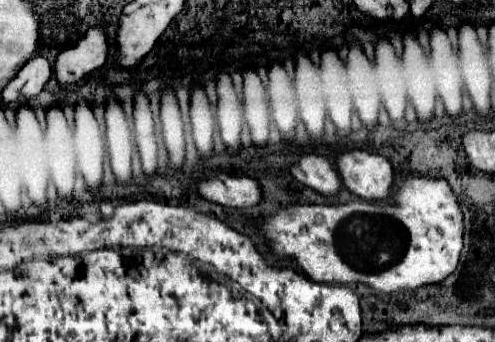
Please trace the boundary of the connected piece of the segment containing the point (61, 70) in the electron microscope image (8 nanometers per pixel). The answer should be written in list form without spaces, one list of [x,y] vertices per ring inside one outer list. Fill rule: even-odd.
[[[103,26],[89,28],[79,42],[57,56],[55,76],[59,84],[71,84],[85,74],[101,68],[109,56],[107,30]]]

